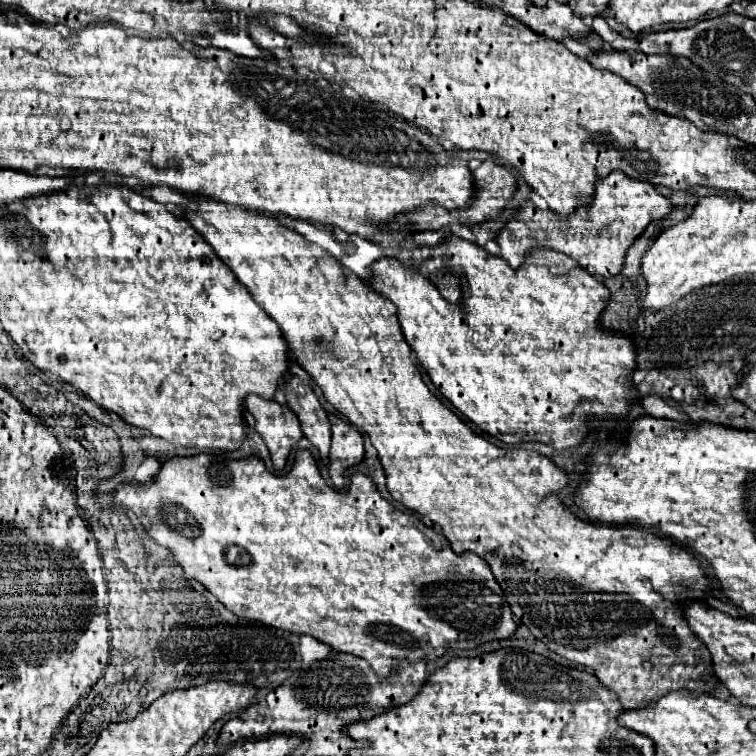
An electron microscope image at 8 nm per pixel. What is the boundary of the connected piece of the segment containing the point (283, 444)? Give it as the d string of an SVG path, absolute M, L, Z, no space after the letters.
M254 394L246 398L246 408L256 420L256 430L270 450L274 468L284 470L292 448L302 438L298 416L288 406Z

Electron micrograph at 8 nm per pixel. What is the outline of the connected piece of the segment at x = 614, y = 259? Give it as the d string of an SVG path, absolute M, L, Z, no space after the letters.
M612 172L612 176L596 182L592 204L588 208L580 206L568 216L558 216L550 210L536 208L532 202L526 202L524 208L514 212L508 226L496 236L496 242L502 248L502 258L512 268L518 268L532 248L552 248L572 256L590 274L612 278L622 272L624 256L634 240L650 222L662 220L670 210L672 202L652 184L632 180L624 172Z

